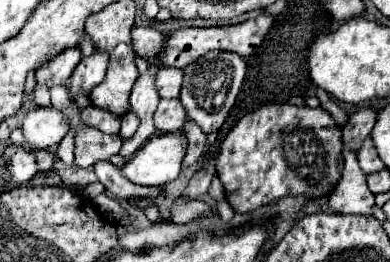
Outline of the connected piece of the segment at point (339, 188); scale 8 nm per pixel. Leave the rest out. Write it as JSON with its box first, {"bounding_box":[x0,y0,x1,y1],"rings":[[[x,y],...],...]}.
{"bounding_box":[330,146,374,216],"rings":[[[342,146],[342,156],[344,156],[344,172],[342,180],[336,184],[334,192],[330,194],[330,208],[338,214],[372,216],[374,194],[366,184],[356,154],[348,146]]]}

